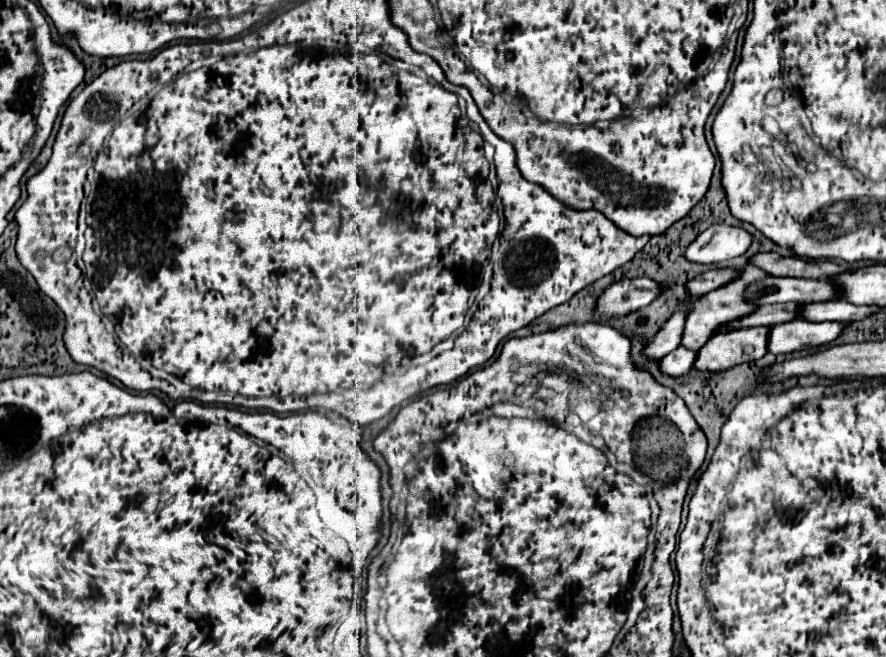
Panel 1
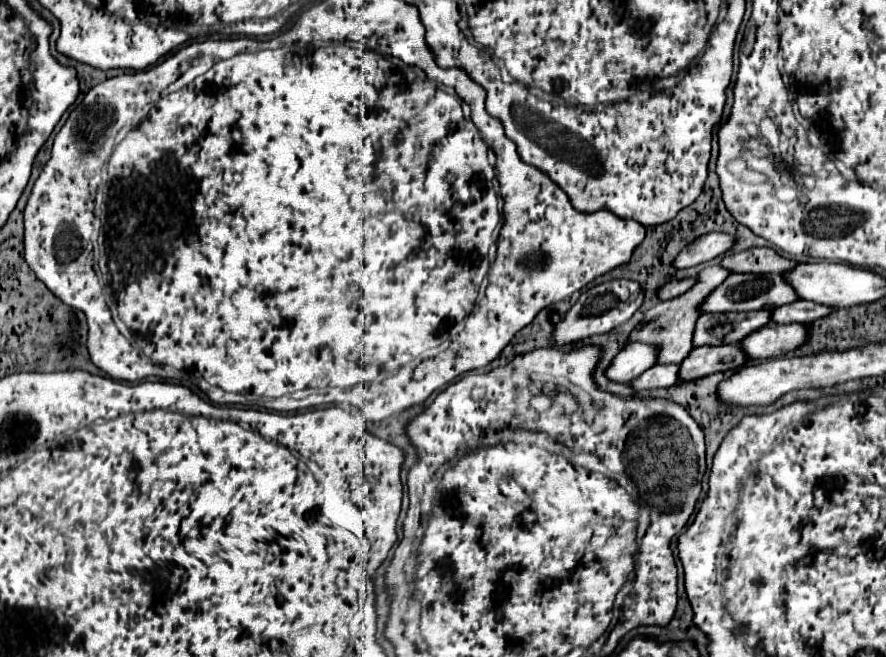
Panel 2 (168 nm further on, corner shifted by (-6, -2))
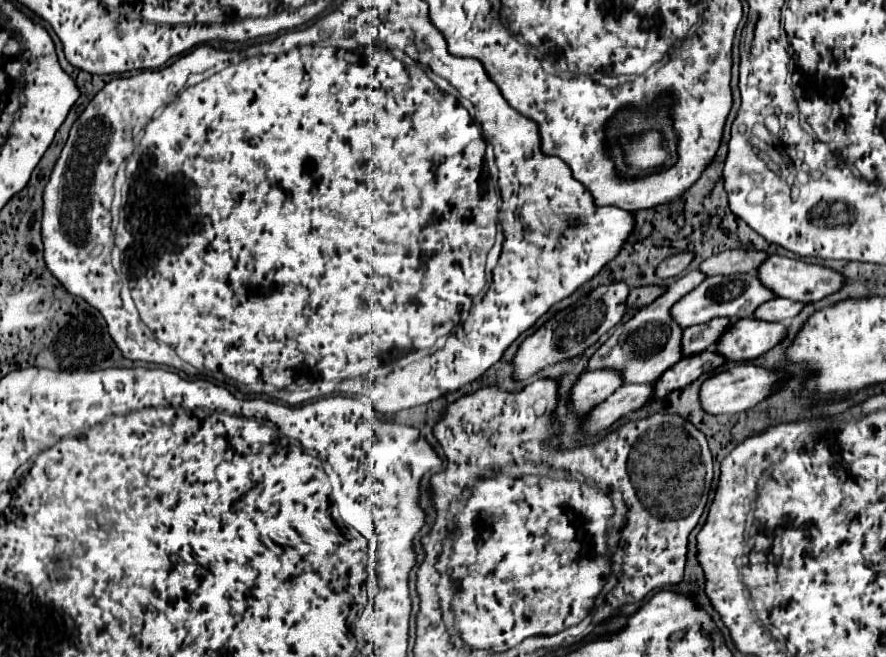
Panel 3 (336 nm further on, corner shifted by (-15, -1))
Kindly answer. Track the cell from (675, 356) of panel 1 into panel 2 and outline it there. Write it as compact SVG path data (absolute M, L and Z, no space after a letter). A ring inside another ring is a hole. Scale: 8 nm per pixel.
M656 364L650 370L646 370L644 374L640 374L638 378L634 378L632 384L634 384L636 392L650 390L650 388L674 386L680 380L678 368L680 368L680 364Z

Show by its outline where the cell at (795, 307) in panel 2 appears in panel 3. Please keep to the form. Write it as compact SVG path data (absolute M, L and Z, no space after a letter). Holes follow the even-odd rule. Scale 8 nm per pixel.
M775 297L771 301L765 301L763 305L759 305L755 309L755 317L761 321L777 321L777 323L785 323L789 319L793 319L799 311L801 311L803 303L797 301L787 301L783 297Z

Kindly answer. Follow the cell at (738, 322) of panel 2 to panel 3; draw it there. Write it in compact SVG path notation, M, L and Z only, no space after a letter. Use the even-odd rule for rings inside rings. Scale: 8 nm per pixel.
M717 317L715 321L709 321L707 325L697 325L697 327L685 329L683 337L681 337L681 353L685 357L689 357L689 355L695 355L701 351L709 351L709 349L713 351L715 349L715 337L719 337L719 333L723 329L727 329L729 323L731 323L729 319Z

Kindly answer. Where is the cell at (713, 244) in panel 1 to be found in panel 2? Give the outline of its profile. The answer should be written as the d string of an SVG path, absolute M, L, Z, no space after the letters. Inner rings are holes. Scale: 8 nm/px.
M708 232L702 234L700 238L696 238L692 244L688 244L678 258L674 260L676 268L690 268L690 266L698 266L702 262L714 260L722 254L726 254L734 244L736 244L736 236L724 234L724 232Z

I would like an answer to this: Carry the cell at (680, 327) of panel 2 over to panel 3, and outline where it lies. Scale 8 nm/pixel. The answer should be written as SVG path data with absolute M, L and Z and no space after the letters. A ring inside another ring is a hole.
M697 269L689 271L681 279L677 279L673 285L667 287L663 295L659 295L651 305L641 307L629 321L619 323L613 331L613 335L589 357L587 369L585 371L595 371L595 369L613 369L619 373L623 385L633 385L633 383L651 383L657 381L663 371L667 371L671 365L675 365L683 355L679 353L679 337L683 331L675 321L671 321L671 305L683 297L683 293L689 293L703 281L703 273Z

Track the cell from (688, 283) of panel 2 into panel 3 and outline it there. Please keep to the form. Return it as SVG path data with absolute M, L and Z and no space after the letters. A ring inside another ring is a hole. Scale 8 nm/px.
M651 285L651 287L635 287L629 291L629 297L627 297L627 307L645 307L647 303L655 301L655 297L659 297L659 293L663 293L665 287L657 287L657 285Z

